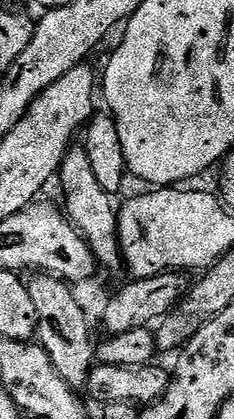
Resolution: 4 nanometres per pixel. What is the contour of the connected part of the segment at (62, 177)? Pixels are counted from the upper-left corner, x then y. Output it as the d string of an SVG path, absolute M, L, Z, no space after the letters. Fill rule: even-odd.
M73 145L69 147L58 172L59 183L60 191L64 194L64 203L62 202L63 210L66 212L68 220L72 223L72 228L88 242L88 248L94 253L97 264L101 268L109 267L112 271L121 270L120 239L116 235L116 212L118 207L115 202L112 204L113 196L109 191L102 189L102 185L95 179L94 169L90 169L90 153L86 153L84 146Z

